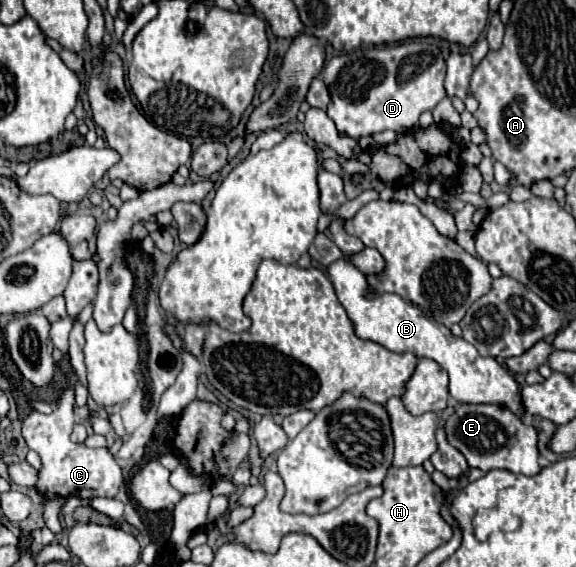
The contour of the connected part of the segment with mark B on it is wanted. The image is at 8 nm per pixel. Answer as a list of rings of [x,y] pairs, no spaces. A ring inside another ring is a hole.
[[[338,259],[328,267],[330,281],[334,283],[334,289],[338,289],[338,299],[344,305],[352,325],[354,333],[360,339],[370,339],[374,343],[384,345],[386,349],[394,353],[410,351],[416,357],[428,357],[434,359],[444,371],[450,375],[450,395],[458,403],[496,403],[506,405],[510,411],[522,417],[520,407],[520,393],[514,377],[498,365],[492,357],[478,355],[476,347],[472,343],[466,343],[462,337],[454,337],[448,327],[444,327],[438,321],[428,319],[416,305],[410,305],[402,301],[394,293],[376,293],[368,285],[368,277],[358,271],[348,259]]]

